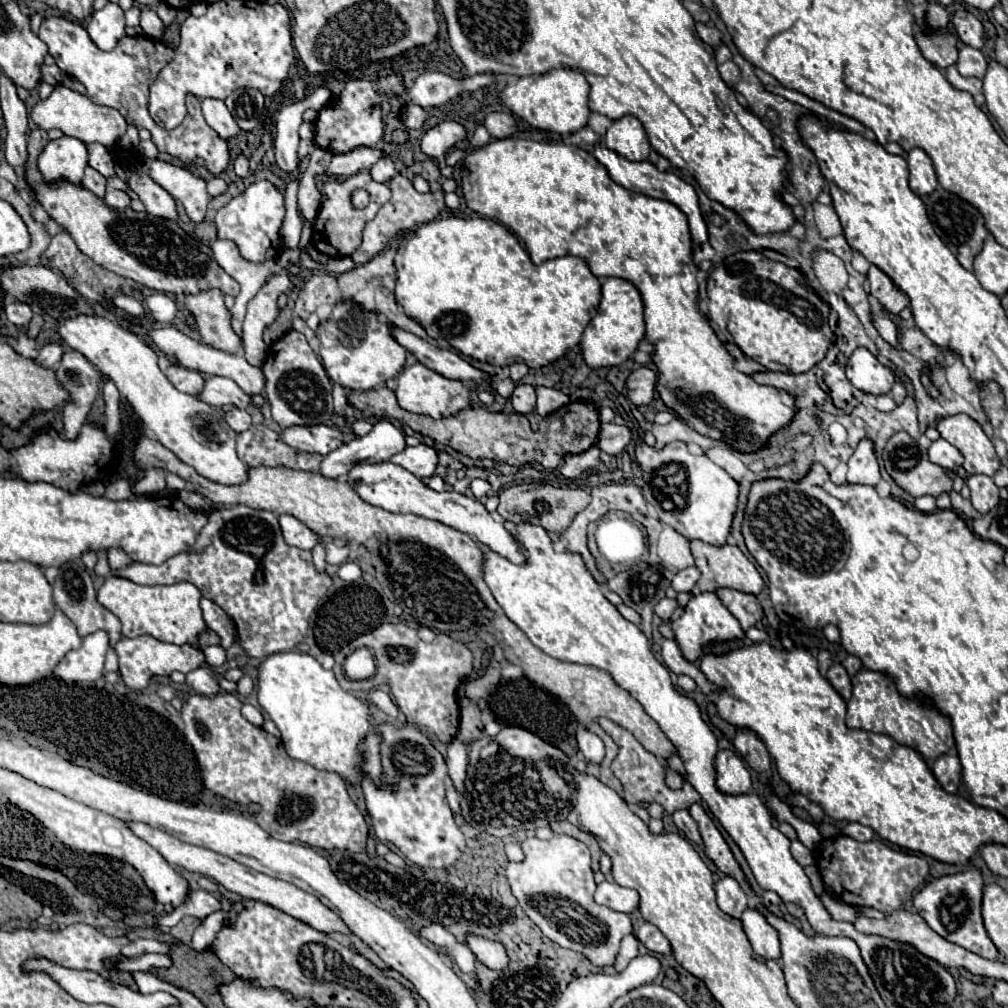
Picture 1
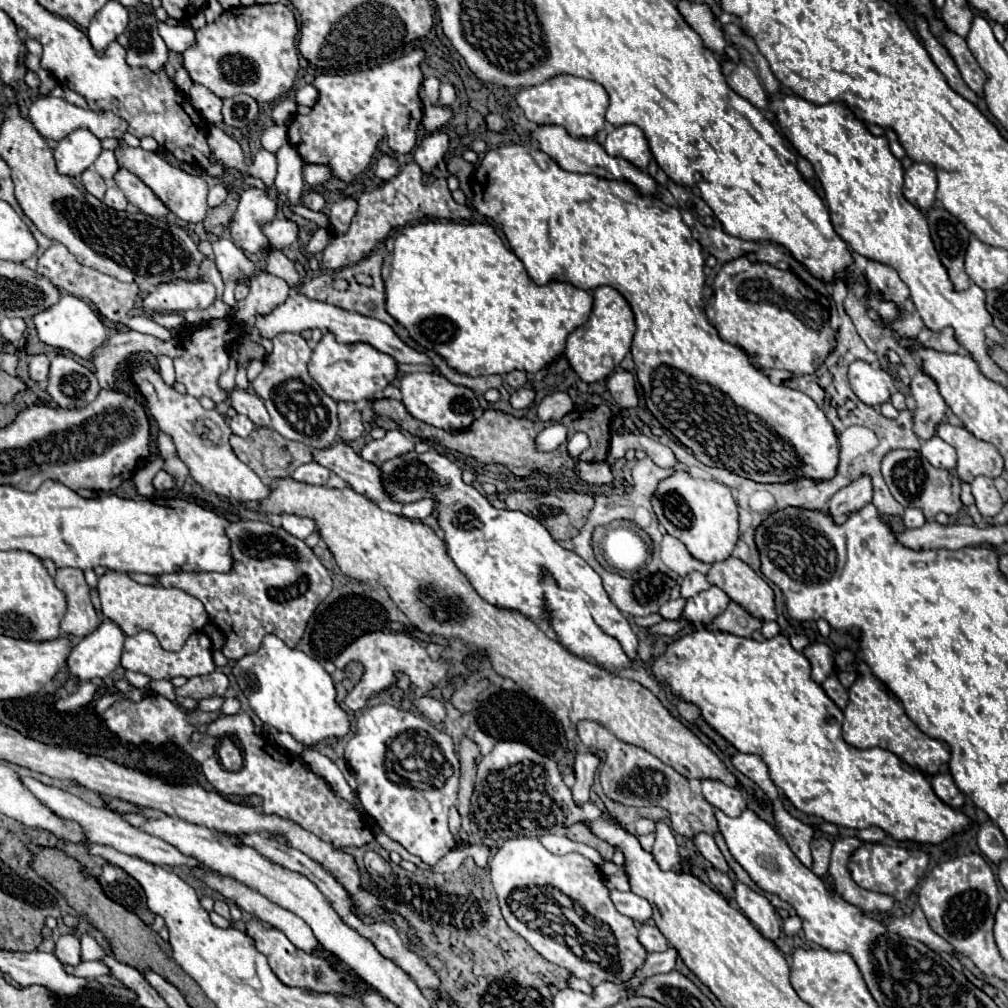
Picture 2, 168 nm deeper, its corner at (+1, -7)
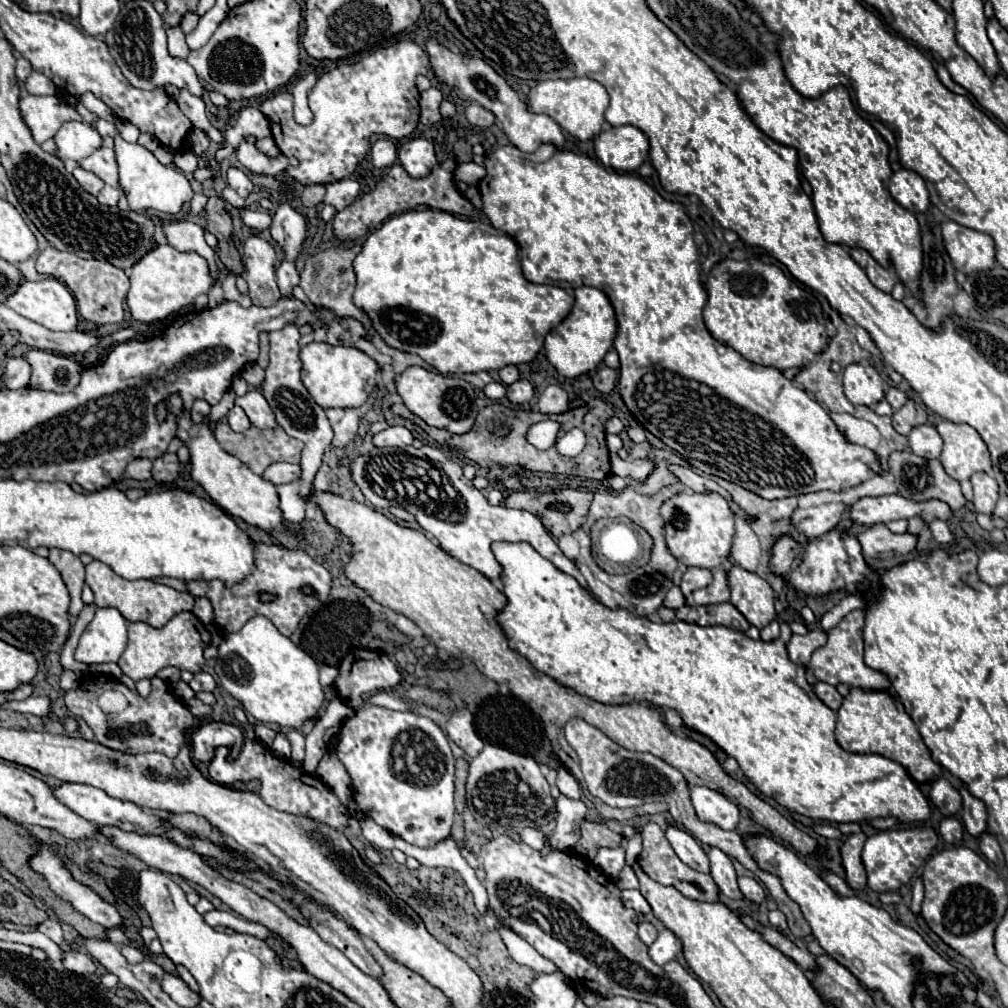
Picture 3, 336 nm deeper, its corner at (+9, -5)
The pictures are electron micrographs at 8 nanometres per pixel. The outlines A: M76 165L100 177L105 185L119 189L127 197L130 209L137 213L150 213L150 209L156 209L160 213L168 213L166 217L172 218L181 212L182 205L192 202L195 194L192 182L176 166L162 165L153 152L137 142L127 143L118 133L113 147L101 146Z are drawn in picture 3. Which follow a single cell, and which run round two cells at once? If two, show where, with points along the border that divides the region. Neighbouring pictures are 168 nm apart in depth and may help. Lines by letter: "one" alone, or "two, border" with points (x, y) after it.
A: two, border (113, 147), (115, 163), (118, 169), (118, 180), (122, 192)

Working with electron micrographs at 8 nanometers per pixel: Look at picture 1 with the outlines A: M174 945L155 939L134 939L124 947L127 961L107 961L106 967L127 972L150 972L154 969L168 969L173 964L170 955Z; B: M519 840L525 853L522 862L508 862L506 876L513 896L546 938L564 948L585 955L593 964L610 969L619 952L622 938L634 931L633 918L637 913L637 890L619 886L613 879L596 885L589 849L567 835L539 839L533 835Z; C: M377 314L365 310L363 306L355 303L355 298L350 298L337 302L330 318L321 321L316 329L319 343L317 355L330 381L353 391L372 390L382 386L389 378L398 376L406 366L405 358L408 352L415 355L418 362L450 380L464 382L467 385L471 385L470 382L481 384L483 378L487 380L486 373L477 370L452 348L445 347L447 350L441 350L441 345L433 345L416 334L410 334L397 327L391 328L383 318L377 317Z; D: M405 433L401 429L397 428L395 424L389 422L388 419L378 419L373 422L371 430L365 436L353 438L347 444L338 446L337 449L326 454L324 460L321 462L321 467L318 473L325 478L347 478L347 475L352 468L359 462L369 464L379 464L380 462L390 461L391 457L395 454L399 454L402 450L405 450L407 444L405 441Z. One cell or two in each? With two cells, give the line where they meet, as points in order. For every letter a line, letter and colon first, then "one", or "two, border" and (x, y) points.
A: two, border (169, 955), (158, 952), (146, 952), (135, 958), (128, 959)
B: two, border (596, 885), (592, 898), (598, 904), (630, 915)
C: two, border (391, 328), (392, 335), (408, 351)
D: one

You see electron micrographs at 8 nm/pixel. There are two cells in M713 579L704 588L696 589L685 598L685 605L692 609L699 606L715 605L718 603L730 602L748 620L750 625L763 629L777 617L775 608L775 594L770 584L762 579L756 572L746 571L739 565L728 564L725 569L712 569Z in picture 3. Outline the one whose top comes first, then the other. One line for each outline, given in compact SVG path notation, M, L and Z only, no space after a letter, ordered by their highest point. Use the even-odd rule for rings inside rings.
M728 564L727 584L730 589L729 602L744 615L750 625L761 630L776 619L774 591L756 572Z
M712 569L713 579L704 588L696 589L685 598L685 605L692 609L699 606L715 605L718 603L729 602L730 589L727 584L727 570Z

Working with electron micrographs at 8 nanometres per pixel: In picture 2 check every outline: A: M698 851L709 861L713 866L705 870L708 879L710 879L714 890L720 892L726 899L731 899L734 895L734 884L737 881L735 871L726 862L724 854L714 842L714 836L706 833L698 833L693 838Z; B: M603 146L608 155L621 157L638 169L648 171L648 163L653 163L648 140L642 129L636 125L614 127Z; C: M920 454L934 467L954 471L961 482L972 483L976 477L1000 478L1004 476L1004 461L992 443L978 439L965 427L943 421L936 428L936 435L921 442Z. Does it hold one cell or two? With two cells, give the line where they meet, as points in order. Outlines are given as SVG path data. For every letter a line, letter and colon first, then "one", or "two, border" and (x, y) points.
A: two, border (712, 866), (721, 870), (734, 882)
B: one
C: two, border (936, 435), (945, 440), (956, 451), (954, 470)

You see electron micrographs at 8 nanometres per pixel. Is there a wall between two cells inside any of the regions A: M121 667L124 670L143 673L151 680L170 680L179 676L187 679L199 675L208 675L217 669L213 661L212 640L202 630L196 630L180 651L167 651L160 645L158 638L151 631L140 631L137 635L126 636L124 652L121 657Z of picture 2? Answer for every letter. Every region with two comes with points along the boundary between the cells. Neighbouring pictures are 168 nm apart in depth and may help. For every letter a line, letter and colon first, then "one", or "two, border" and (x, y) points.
A: one

